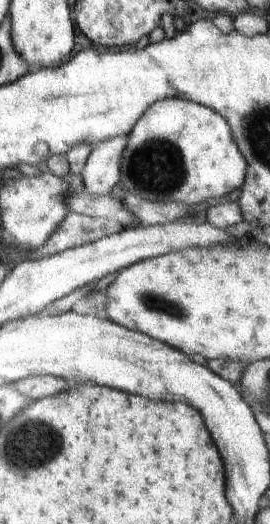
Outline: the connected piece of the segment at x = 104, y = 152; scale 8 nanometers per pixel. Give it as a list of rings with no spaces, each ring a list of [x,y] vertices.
[[[129,134],[98,143],[92,148],[81,172],[87,193],[97,197],[110,195],[114,185],[121,180],[120,164],[128,142]]]

